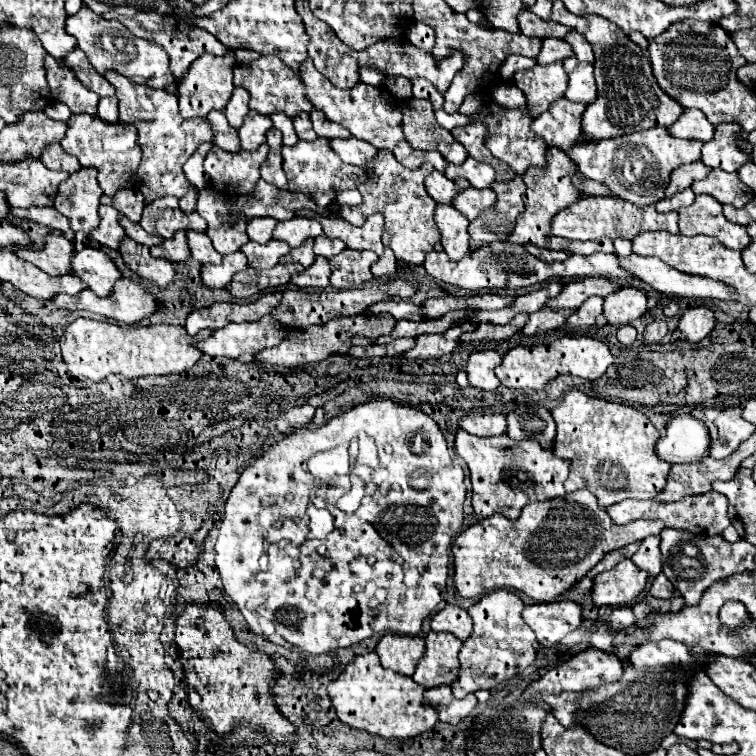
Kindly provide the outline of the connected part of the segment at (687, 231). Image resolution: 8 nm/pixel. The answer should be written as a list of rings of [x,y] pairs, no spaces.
[[[696,196],[694,204],[688,208],[680,208],[678,214],[680,234],[684,236],[712,236],[732,250],[744,250],[752,242],[744,226],[732,224],[724,218],[720,202],[712,200],[712,196]]]

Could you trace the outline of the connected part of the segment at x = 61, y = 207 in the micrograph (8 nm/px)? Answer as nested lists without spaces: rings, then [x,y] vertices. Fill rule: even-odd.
[[[80,168],[60,184],[54,208],[66,218],[70,218],[74,232],[90,232],[92,228],[96,228],[100,220],[100,196],[102,188],[96,180],[96,168]]]

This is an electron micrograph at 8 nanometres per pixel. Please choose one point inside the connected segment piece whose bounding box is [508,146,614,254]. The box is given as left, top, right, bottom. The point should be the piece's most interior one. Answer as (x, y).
(549, 189)

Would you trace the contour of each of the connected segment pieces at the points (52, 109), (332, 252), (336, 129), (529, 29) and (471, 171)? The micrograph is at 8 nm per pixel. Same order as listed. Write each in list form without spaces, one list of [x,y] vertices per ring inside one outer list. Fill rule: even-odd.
[[[54,102],[54,104],[46,106],[46,108],[44,108],[44,114],[46,114],[48,118],[56,118],[56,120],[62,120],[62,122],[66,122],[66,120],[72,116],[70,108],[64,106],[64,104],[60,104],[60,102]]]
[[[324,234],[314,240],[314,254],[316,254],[316,256],[332,258],[332,256],[336,256],[338,252],[342,252],[344,248],[346,248],[346,246],[344,246],[342,240],[330,240],[330,238],[324,236]]]
[[[312,110],[310,116],[312,116],[312,122],[314,122],[314,132],[316,132],[318,136],[324,136],[324,138],[330,138],[330,140],[332,140],[332,138],[350,138],[350,136],[352,136],[344,126],[326,120],[326,116],[324,116],[322,112]]]
[[[520,10],[518,26],[520,26],[520,32],[524,32],[526,36],[530,34],[530,36],[540,36],[540,38],[548,38],[548,36],[564,38],[568,32],[574,30],[574,28],[568,28],[556,22],[544,22],[538,16],[532,16],[532,12],[528,10]]]
[[[468,158],[460,168],[458,168],[458,174],[468,178],[470,184],[478,190],[484,190],[484,188],[490,188],[496,180],[496,170],[490,166],[490,164],[484,164],[484,162],[474,162],[472,158]]]

